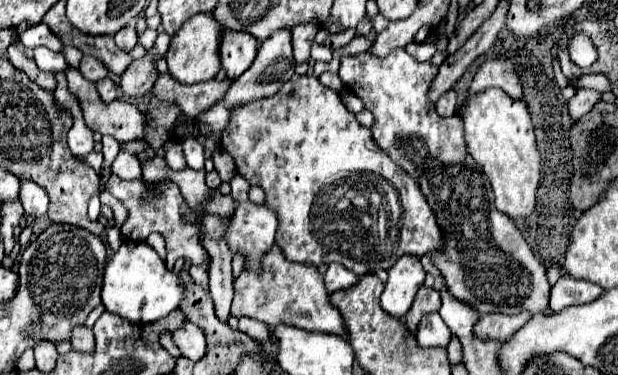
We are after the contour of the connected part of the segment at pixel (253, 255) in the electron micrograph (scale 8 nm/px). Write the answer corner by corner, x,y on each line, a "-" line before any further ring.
239,174
231,180
231,196
233,200
239,204
235,214
231,216
231,224
229,224
229,234
227,234
227,242
229,248
233,252
243,252
245,254
245,266
247,268
259,268
261,256
273,246
275,242
275,230
277,230
277,216
267,208
267,206
257,206
253,202
249,202
249,182
245,178
241,178

